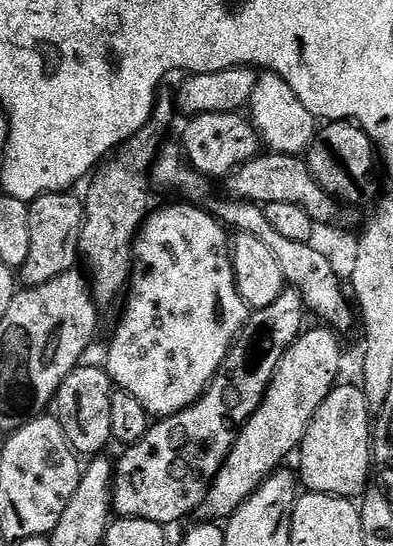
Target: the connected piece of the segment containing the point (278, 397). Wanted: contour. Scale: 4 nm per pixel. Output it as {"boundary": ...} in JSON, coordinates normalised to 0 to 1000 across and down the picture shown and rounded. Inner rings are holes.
{"boundary":[[[837,601],[779,603],[751,630],[720,652],[679,725],[659,740],[654,753],[628,769],[628,777],[603,795],[598,813],[567,850],[567,857],[527,901],[506,941],[522,952],[573,952],[639,910],[664,888],[705,866],[715,846],[735,830],[763,819],[776,793],[796,775],[812,740],[860,705],[858,683],[868,678],[868,626]],[[858,617],[858,619],[855,619]],[[715,846],[715,848],[712,848]]]}

